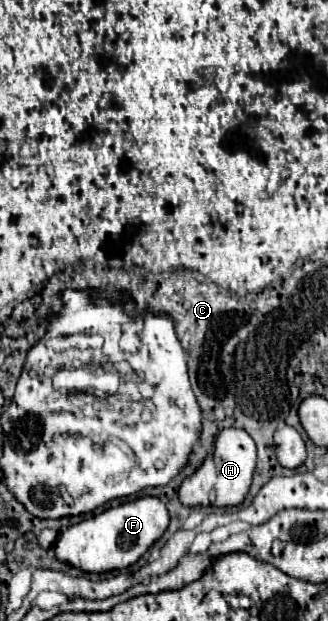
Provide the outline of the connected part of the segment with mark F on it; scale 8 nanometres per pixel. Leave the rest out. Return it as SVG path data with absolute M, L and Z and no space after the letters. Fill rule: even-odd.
M141 497L119 507L105 509L97 515L83 519L81 523L69 525L59 533L55 543L55 555L61 561L79 567L89 573L103 573L111 569L125 569L133 565L167 529L169 511L157 497Z

